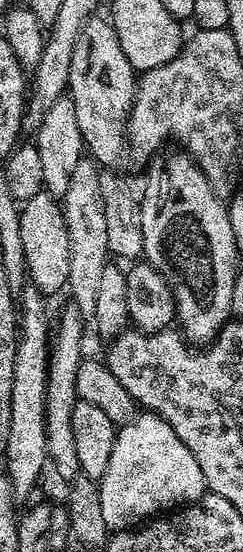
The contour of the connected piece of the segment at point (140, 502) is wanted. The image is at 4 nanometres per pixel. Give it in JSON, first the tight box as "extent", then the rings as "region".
{"extent":[98,410,191,532],"region":[[[141,410],[129,423],[123,424],[116,432],[110,465],[98,481],[102,517],[109,532],[123,531],[169,509],[179,508],[189,498],[188,467],[190,471],[191,463],[190,449],[186,449],[178,433],[156,412]]]}

